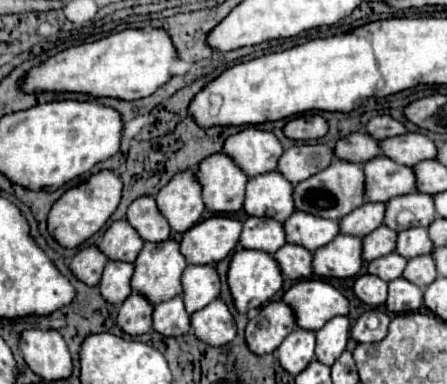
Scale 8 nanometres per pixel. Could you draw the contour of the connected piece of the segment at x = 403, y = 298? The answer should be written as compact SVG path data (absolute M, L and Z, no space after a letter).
M399 277L389 283L389 297L385 305L387 305L387 311L391 313L417 311L423 305L423 289Z

